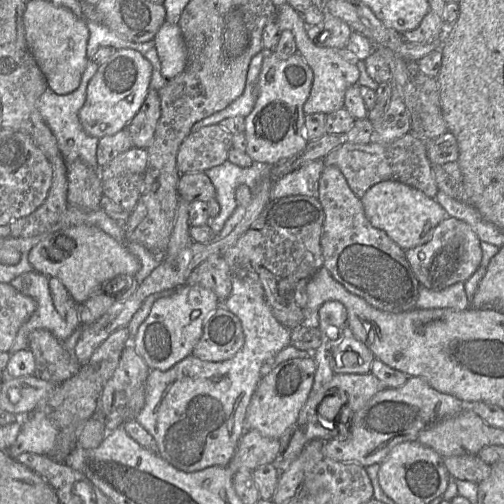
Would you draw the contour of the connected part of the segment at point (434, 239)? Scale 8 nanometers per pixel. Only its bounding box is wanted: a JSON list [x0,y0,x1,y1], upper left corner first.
[405,216,482,291]

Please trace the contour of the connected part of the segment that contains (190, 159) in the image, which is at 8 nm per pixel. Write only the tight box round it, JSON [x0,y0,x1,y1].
[176,124,233,173]

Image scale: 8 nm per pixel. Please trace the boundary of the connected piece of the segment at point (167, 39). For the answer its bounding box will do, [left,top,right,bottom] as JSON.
[154,21,187,80]

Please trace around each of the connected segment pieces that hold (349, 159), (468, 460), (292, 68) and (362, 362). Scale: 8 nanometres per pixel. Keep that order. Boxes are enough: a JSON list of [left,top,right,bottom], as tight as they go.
[[323,133,438,198],[443,455,491,484],[245,51,313,165],[332,327,375,374]]

